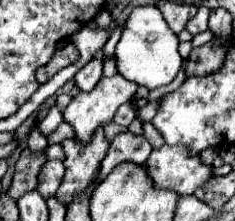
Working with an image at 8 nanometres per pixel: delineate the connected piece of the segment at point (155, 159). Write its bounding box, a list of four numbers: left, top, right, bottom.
[145,145,211,195]

